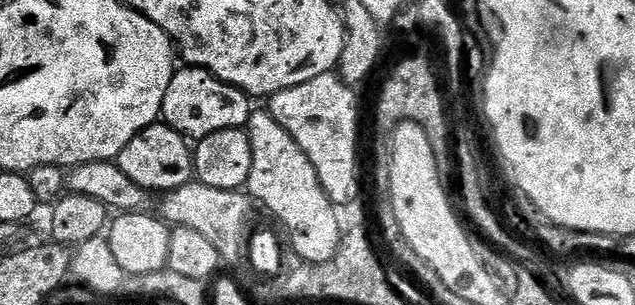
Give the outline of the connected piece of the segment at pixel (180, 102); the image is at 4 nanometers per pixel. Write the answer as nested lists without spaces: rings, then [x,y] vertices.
[[[182,67],[175,72],[164,95],[161,120],[187,139],[201,139],[225,129],[246,129],[252,112],[251,98],[243,89],[237,89],[214,77],[207,69]]]

